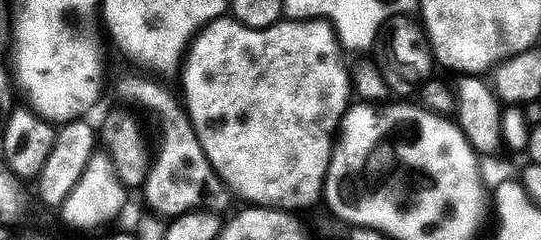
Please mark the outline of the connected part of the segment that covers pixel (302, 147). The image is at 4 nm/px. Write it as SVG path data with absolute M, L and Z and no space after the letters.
M223 16L217 22L204 27L202 33L190 43L180 74L181 77L186 77L182 82L182 90L186 93L184 109L190 115L190 124L194 126L193 137L200 140L204 156L210 162L210 169L214 171L217 181L222 181L242 204L249 204L254 208L303 212L302 210L308 209L309 206L314 206L317 202L319 205L323 201L322 186L326 183L326 173L330 167L330 155L338 127L352 105L352 74L349 69L346 71L341 53L343 54L343 51L340 49L337 34L329 25L318 20L283 20L267 30L253 30L241 26L233 17Z

